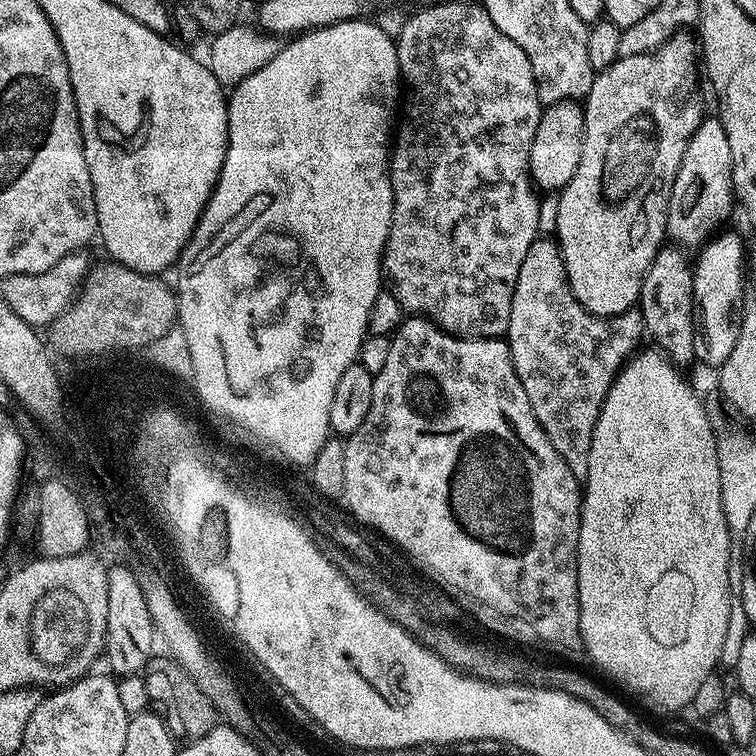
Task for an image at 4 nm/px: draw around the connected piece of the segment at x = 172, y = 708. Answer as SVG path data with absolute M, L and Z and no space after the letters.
M164 654L153 655L142 675L146 682L151 711L164 719L164 724L177 741L191 742L197 740L210 734L210 730L218 727L216 705L196 685L196 679L175 660Z

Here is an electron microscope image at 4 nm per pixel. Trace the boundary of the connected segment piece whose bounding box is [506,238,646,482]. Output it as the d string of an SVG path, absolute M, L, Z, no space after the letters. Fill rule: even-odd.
M538 238L530 250L526 250L522 270L518 270L506 339L512 365L522 382L522 390L526 390L526 398L530 398L534 418L538 418L542 430L550 438L550 446L558 450L562 462L566 462L577 480L582 482L588 476L592 431L598 422L602 402L628 357L641 347L640 339L645 339L646 333L639 311L623 312L617 316L595 316L587 312L570 290L560 245L555 239L544 239Z

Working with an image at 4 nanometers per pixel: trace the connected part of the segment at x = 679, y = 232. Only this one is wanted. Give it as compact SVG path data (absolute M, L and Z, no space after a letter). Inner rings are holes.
M705 118L694 130L674 178L668 203L667 239L685 250L699 249L721 227L719 224L727 218L732 204L734 208L730 142L718 118Z

